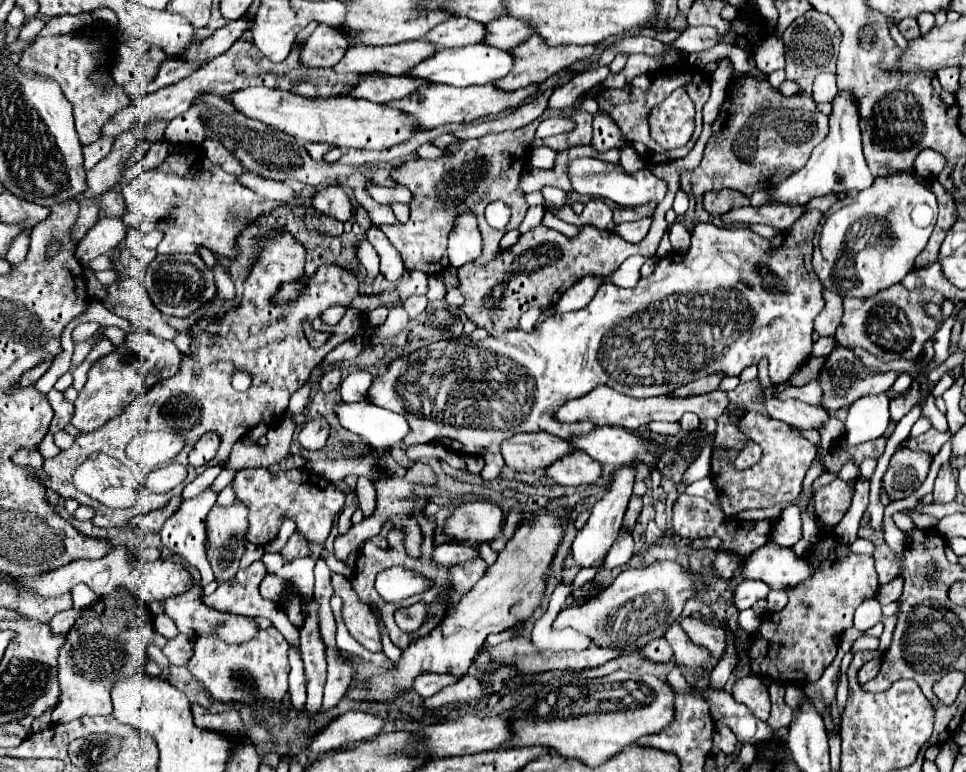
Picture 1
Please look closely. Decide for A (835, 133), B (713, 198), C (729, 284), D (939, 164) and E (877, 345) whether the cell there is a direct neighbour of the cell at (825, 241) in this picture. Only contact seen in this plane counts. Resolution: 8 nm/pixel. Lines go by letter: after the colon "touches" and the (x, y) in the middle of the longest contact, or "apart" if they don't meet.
A: touches (867, 187)
B: apart
C: touches (811, 253)
D: touches (919, 178)
E: touches (872, 294)

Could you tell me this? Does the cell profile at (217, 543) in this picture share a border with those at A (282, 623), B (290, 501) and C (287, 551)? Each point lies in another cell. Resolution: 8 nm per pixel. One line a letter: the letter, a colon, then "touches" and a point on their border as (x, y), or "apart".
A: touches (230, 578)
B: touches (247, 517)
C: apart

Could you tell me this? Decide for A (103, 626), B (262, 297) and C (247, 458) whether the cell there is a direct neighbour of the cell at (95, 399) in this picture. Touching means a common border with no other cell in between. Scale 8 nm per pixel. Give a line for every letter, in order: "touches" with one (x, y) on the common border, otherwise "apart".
A: apart
B: touches (134, 399)
C: apart

